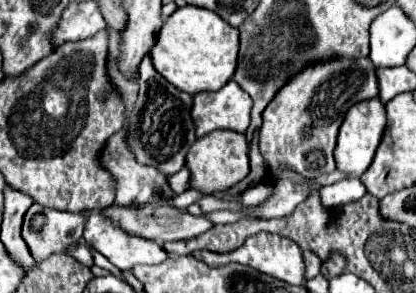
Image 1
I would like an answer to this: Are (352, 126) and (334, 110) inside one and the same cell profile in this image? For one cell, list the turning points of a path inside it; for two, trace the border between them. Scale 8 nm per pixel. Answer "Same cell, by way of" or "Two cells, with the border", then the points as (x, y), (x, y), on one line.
Two cells, with the border (336, 170), (334, 150), (337, 144), (338, 132), (347, 111), (361, 101), (378, 97)

